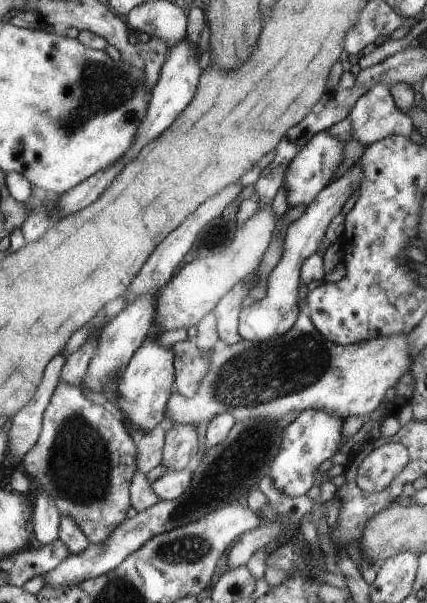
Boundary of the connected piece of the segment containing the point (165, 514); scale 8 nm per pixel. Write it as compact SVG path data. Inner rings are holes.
M273 418L234 420L228 434L212 448L205 450L183 494L172 500L159 500L129 519L124 519L103 542L88 543L83 551L71 554L61 565L46 573L44 586L69 587L107 573L154 535L196 522L231 502L245 505L249 489L268 475L274 456L280 453L283 431L283 428L275 426Z

